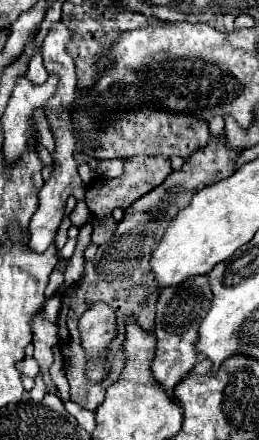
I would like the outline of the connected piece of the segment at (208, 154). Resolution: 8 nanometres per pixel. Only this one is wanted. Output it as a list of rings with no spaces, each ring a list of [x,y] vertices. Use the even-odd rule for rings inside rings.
[[[212,137],[210,143],[202,149],[198,149],[192,157],[186,159],[186,165],[180,171],[172,171],[162,185],[140,197],[136,203],[132,203],[124,211],[124,219],[118,223],[118,229],[108,245],[100,245],[96,259],[92,263],[86,263],[86,273],[78,283],[68,287],[62,295],[62,311],[58,315],[58,327],[60,327],[60,351],[64,355],[64,373],[70,383],[70,399],[78,403],[80,407],[88,411],[96,411],[98,405],[104,401],[106,389],[118,379],[122,371],[122,343],[126,339],[126,321],[130,317],[136,319],[136,323],[146,329],[148,333],[154,333],[156,323],[156,299],[158,295],[152,291],[156,287],[154,275],[150,273],[148,259],[150,251],[156,247],[158,239],[162,237],[166,225],[170,219],[190,203],[192,195],[216,181],[222,181],[234,173],[234,163],[238,159],[238,151],[228,151],[224,137]],[[104,301],[110,303],[110,307],[116,311],[116,325],[118,325],[118,335],[112,341],[106,359],[108,359],[108,373],[102,381],[94,383],[90,379],[84,379],[84,349],[78,333],[78,321],[90,305]]]

